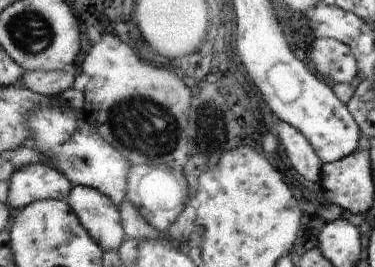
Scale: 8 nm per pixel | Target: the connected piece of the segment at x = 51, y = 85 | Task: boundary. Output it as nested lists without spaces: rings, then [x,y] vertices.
[[[72,71],[26,72],[22,84],[32,91],[47,96],[59,96],[74,87],[76,75]]]

